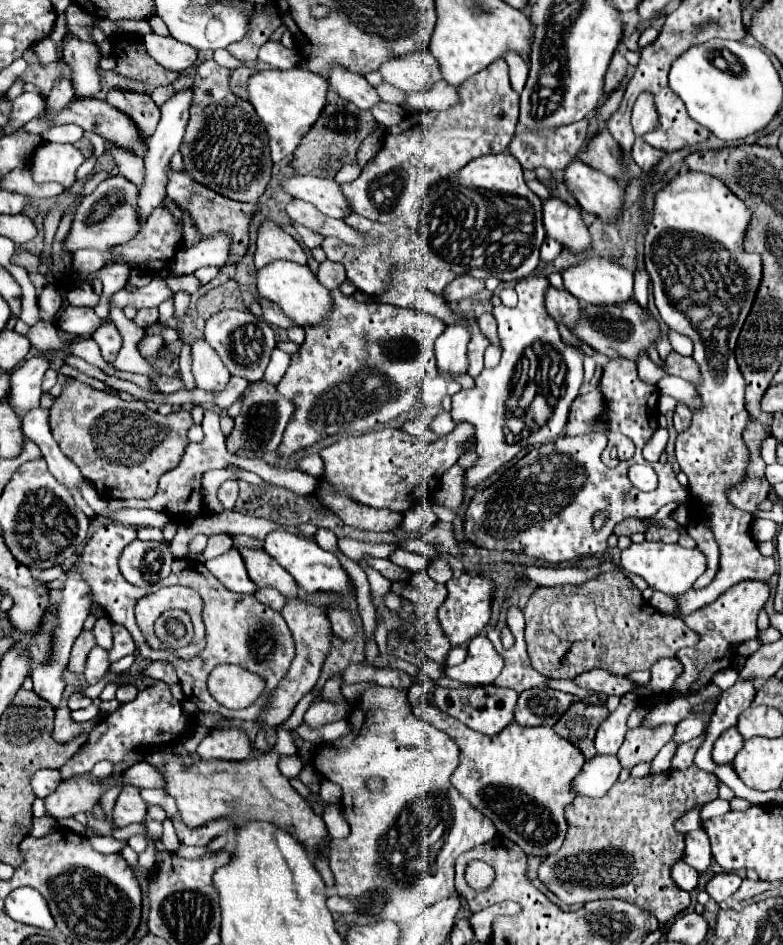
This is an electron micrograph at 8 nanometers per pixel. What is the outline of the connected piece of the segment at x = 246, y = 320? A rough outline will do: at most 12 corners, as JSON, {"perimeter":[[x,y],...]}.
{"perimeter":[[220,310],[204,338],[230,374],[262,378],[274,330],[254,314]]}

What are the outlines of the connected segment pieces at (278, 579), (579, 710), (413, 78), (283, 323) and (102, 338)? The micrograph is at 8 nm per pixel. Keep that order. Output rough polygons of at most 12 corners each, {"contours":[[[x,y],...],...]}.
{"contours":[[[262,548],[238,550],[256,586],[296,598],[296,582]],[[572,708],[554,730],[586,760],[596,756],[594,734],[606,708]],[[428,48],[386,60],[378,72],[404,92],[442,80]],[[258,298],[268,324],[290,328],[292,318],[278,304]],[[112,321],[92,334],[102,358],[114,362],[122,348],[122,336]]]}

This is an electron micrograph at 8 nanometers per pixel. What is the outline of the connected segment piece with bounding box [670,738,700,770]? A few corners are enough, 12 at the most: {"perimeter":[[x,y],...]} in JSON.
{"perimeter":[[700,738],[682,744],[674,758],[672,770],[686,770],[692,766]]}

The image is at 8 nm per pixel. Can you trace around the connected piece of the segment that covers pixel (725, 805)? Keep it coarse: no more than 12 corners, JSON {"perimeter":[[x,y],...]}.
{"perimeter":[[716,799],[702,807],[700,817],[706,821],[730,811],[727,800]]}

